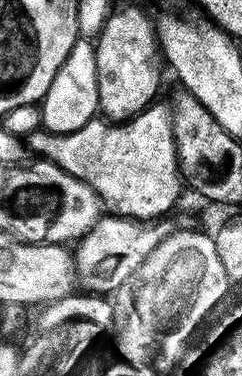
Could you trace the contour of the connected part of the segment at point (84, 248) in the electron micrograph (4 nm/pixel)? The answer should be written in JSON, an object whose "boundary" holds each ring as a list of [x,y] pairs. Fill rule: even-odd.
{"boundary":[[[121,216],[110,217],[101,217],[74,246],[75,277],[81,283],[84,281],[92,292],[117,290],[135,270],[147,263],[149,254],[157,249],[162,238],[156,230],[140,230],[139,221]]]}

